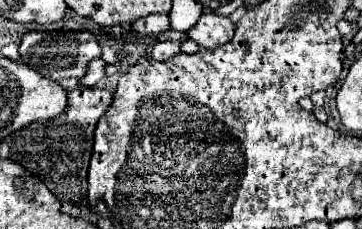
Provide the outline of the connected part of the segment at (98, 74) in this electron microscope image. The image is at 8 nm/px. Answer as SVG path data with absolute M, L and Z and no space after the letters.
M95 58L95 60L89 64L87 74L81 78L81 84L83 84L83 86L95 86L95 84L106 75L106 67L107 63L103 61L103 58Z

